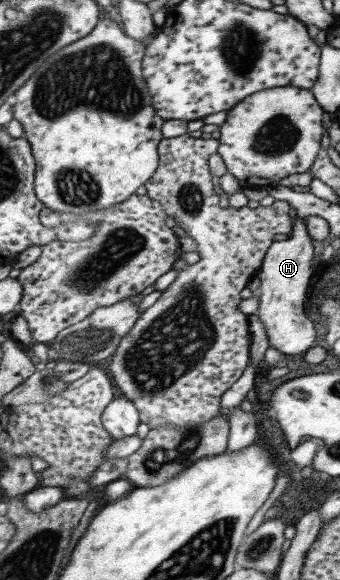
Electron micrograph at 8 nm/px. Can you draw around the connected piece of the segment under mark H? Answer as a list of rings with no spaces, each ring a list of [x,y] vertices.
[[[293,218],[288,239],[276,237],[264,254],[257,272],[260,280],[257,314],[267,333],[268,344],[282,354],[305,353],[313,347],[315,329],[303,313],[303,298],[312,274],[313,244],[305,230],[304,220]]]

